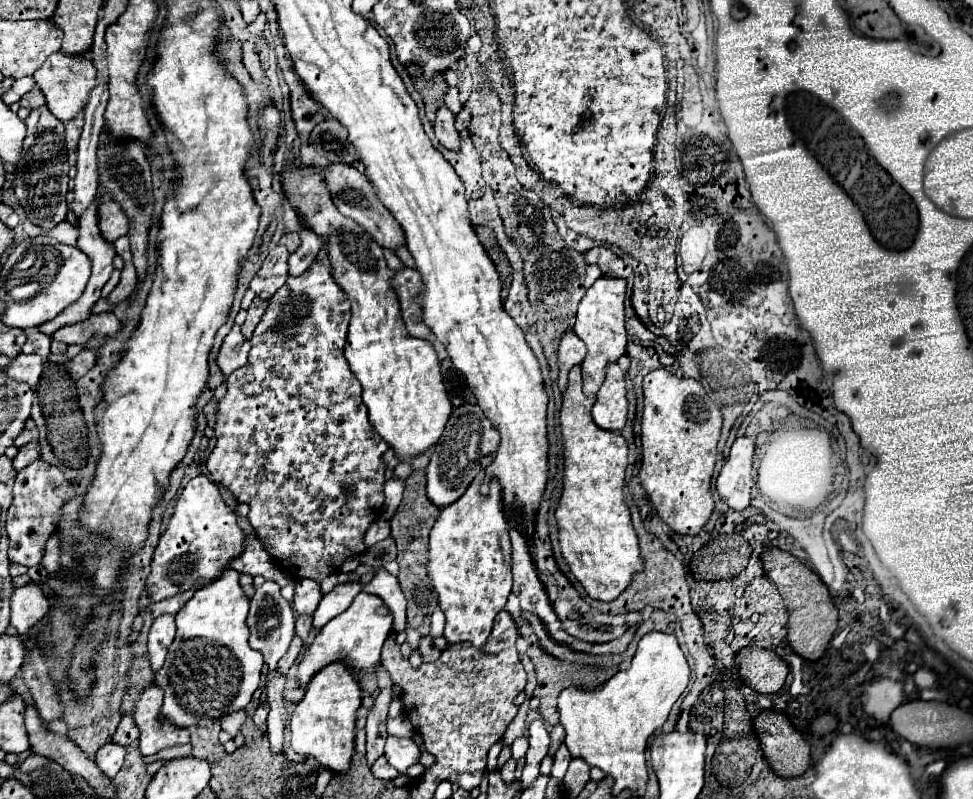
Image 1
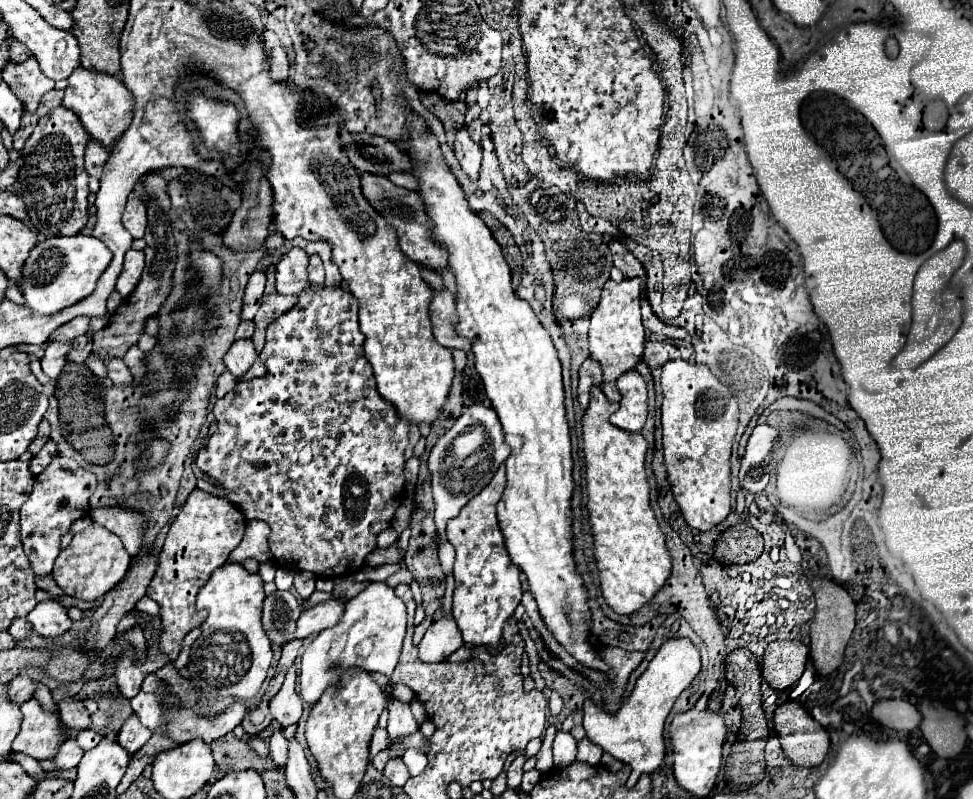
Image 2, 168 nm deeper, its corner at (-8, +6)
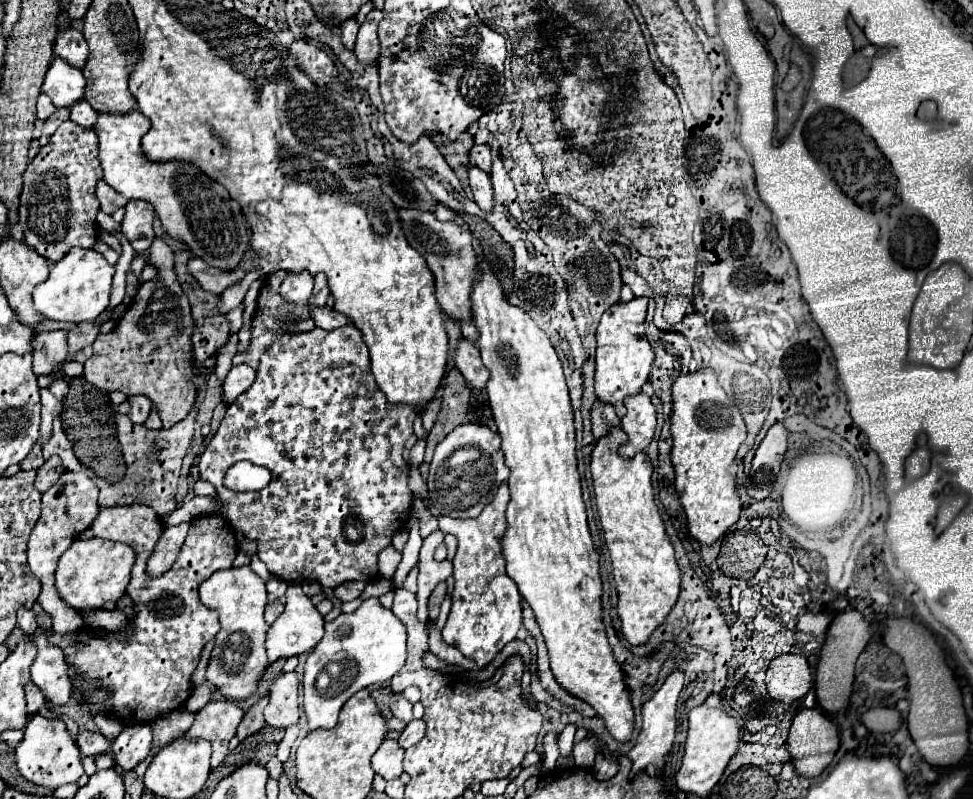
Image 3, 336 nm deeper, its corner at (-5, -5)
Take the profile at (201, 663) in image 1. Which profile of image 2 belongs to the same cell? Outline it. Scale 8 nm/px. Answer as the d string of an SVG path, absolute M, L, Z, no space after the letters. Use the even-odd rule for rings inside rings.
M226 564L214 570L210 580L200 588L196 608L206 610L208 616L200 626L202 638L192 644L186 678L206 702L220 702L224 698L248 700L262 688L272 662L270 642L260 624L264 596L262 578L246 572L242 564ZM220 630L222 638L210 638Z

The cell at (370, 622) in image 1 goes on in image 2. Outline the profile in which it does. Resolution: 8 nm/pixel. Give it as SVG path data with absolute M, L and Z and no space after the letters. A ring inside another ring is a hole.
M372 582L366 590L346 602L342 620L336 626L322 630L304 650L300 666L300 696L310 706L316 704L322 692L330 684L338 682L340 672L350 666L362 668L366 672L380 672L390 678L400 656L404 632L406 606L384 582Z

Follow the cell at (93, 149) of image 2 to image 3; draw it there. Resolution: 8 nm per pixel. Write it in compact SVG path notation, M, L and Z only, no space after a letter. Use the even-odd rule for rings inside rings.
M105 181L97 183L97 197L101 201L101 211L103 213L115 213L115 209L125 207L129 203L129 199L125 199L121 193L117 193L113 187L109 187Z

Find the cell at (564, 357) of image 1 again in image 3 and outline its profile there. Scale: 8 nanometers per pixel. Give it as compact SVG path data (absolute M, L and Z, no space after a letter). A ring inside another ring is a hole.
M597 401L591 411L591 423L593 423L595 441L601 439L603 435L607 435L611 431L611 427L621 427L621 419L615 415L615 409L601 401Z

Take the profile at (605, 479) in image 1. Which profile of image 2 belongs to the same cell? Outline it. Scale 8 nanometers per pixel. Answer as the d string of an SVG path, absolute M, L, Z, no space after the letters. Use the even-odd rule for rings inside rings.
M598 386L592 388L590 392L590 408L586 408L584 416L582 416L582 436L584 436L584 460L586 460L586 488L588 488L588 504L586 504L586 510L588 510L588 524L592 528L592 538L594 538L594 560L596 560L596 568L598 568L598 576L600 576L600 588L602 588L602 596L606 600L606 604L616 612L616 614L632 614L636 612L640 606L644 606L666 582L666 578L670 576L670 556L668 556L668 550L666 550L666 544L664 544L664 534L662 530L658 528L658 522L654 518L654 512L650 508L650 488L648 488L648 482L646 482L646 472L644 472L644 458L646 458L646 440L642 434L636 434L636 432L622 432L622 428L614 428L610 422L608 422L608 416L612 416L614 412L618 410L618 404L610 404L602 390Z

